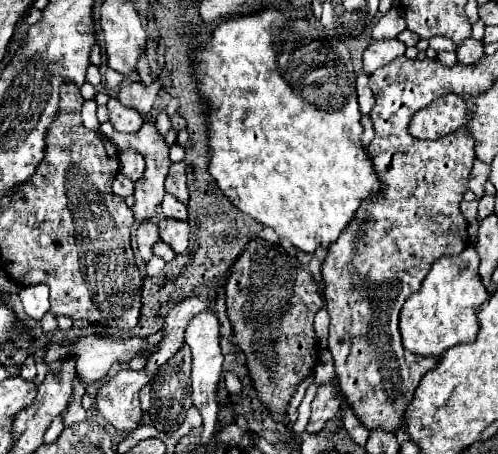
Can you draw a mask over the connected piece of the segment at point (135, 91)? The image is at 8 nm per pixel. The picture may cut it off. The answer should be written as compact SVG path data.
M137 80L137 82L123 82L121 88L119 88L117 98L119 98L125 106L131 106L131 108L139 110L141 114L149 114L157 92L159 92L159 84L145 86L145 84L139 82L139 80Z

